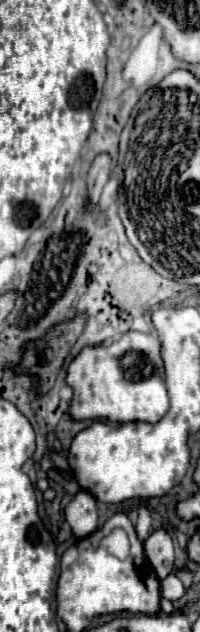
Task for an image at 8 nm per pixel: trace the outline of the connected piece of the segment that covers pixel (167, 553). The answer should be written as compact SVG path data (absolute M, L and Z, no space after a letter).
M154 531L144 541L144 553L148 563L152 565L158 581L166 579L174 565L174 545L172 539L164 531Z

